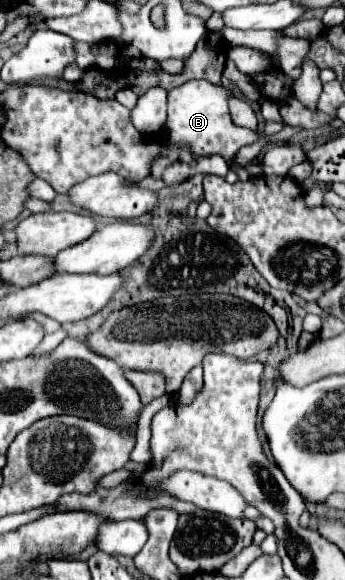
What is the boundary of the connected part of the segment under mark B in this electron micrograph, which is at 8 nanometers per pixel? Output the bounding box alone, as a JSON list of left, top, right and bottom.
[164,80,257,160]

